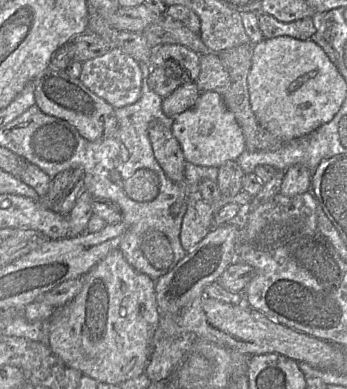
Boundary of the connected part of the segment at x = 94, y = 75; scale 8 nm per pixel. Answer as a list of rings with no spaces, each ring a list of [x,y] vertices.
[[[118,47],[82,63],[80,82],[114,108],[136,102],[141,96],[142,67],[139,62]]]

